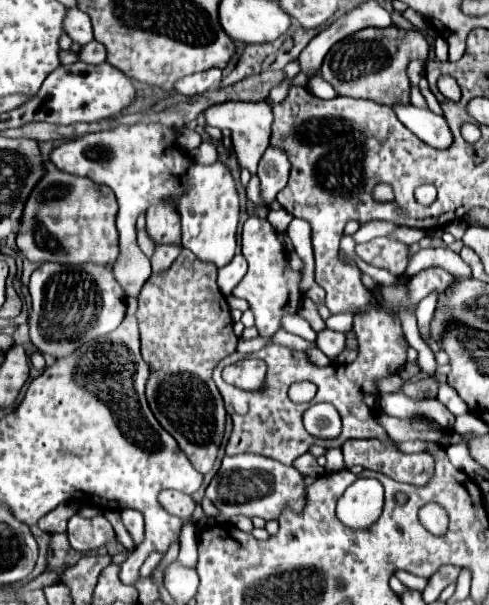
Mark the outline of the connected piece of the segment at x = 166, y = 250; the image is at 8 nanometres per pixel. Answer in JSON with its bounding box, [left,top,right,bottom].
[151,245,181,273]

